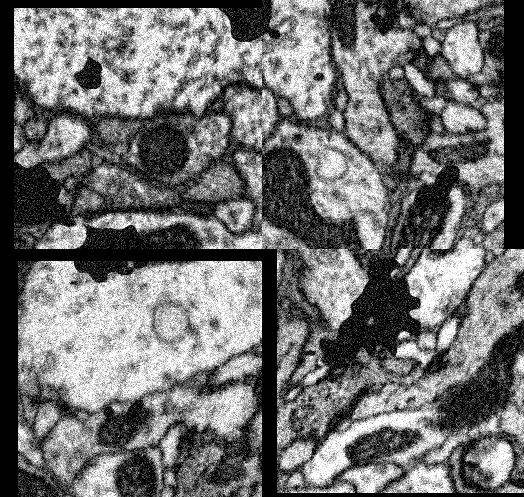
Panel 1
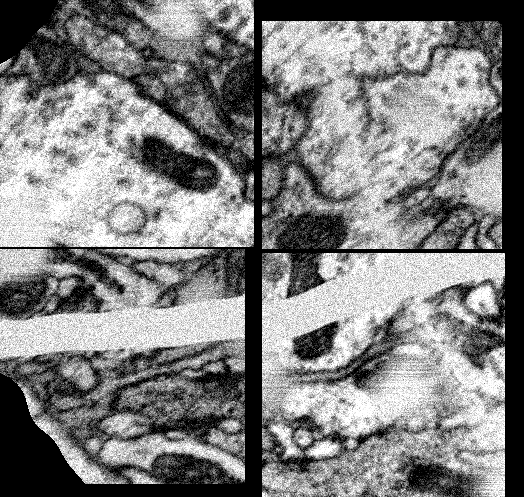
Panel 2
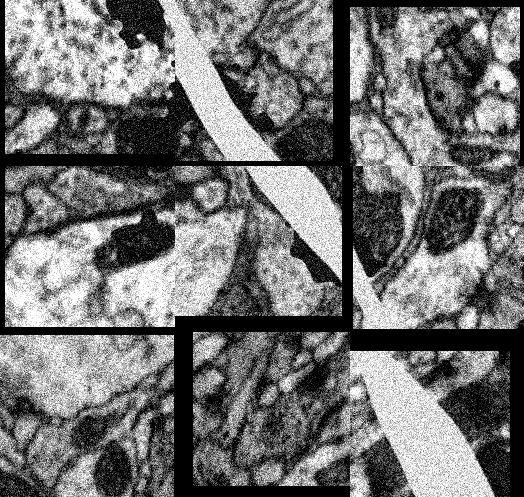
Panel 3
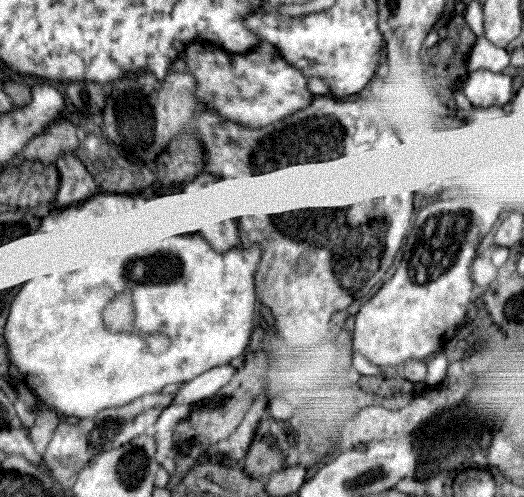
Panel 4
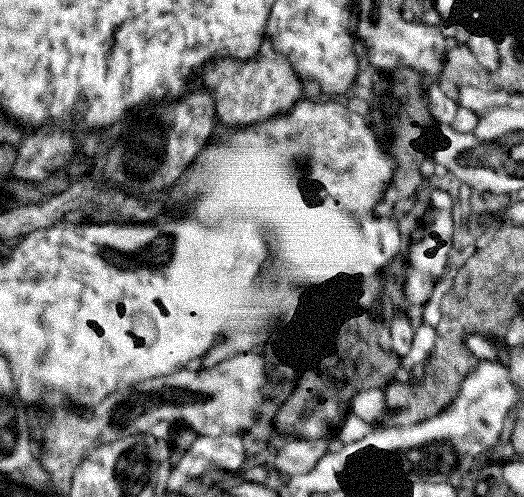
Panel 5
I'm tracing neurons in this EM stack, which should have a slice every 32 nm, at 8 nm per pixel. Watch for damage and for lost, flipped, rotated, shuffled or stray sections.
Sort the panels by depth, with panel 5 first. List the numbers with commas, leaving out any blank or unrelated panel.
5, 2, 1, 3, 4

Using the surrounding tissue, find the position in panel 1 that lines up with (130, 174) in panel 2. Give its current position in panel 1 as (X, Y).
(141, 279)

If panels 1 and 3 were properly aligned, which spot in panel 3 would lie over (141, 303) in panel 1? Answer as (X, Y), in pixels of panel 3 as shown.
(102, 314)

